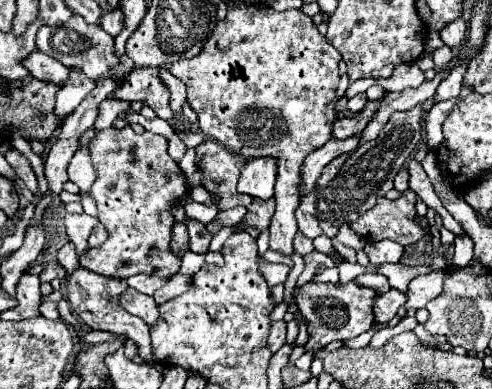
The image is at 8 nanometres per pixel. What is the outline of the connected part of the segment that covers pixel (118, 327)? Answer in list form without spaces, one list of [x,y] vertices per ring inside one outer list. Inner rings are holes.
[[[77,268],[71,276],[65,278],[65,286],[67,286],[67,298],[69,298],[69,304],[71,304],[73,314],[77,314],[77,318],[87,328],[91,328],[91,330],[105,330],[105,332],[111,332],[111,334],[125,336],[125,338],[133,340],[138,346],[138,355],[151,365],[156,363],[151,347],[149,326],[141,318],[125,312],[119,306],[119,296],[127,288],[127,282],[125,280],[119,280],[119,278],[103,278],[103,276],[91,272],[87,268]]]

